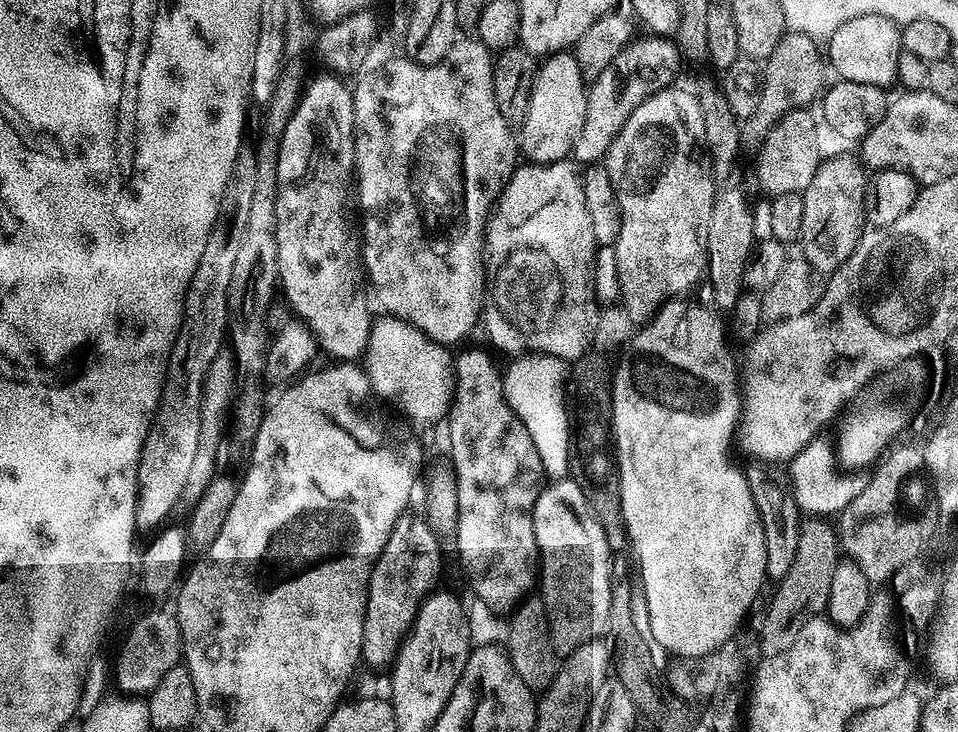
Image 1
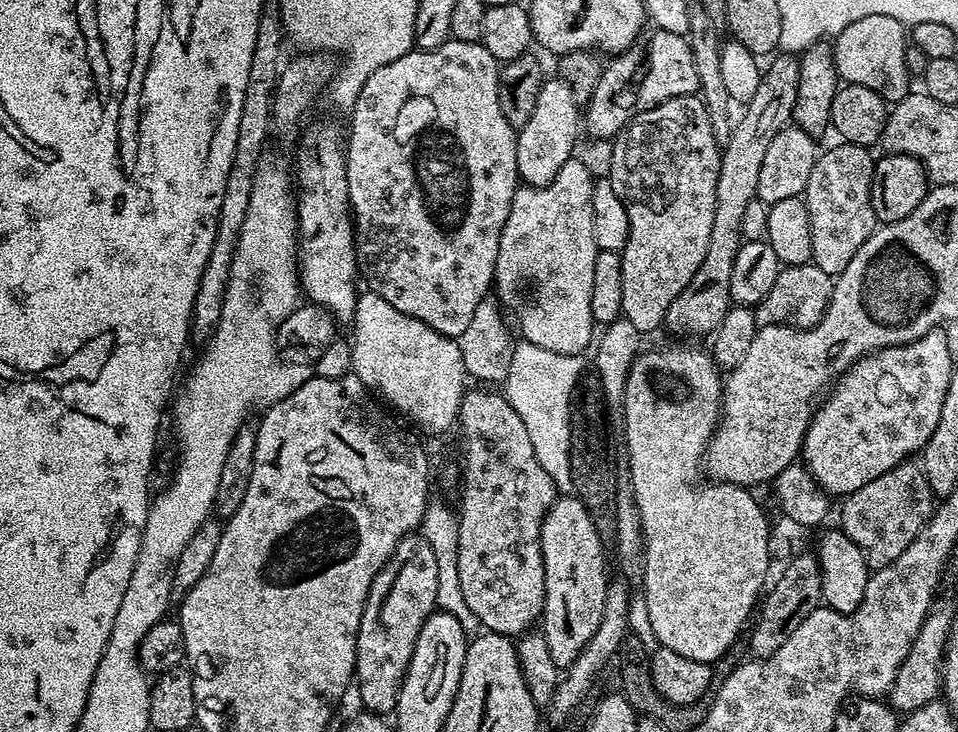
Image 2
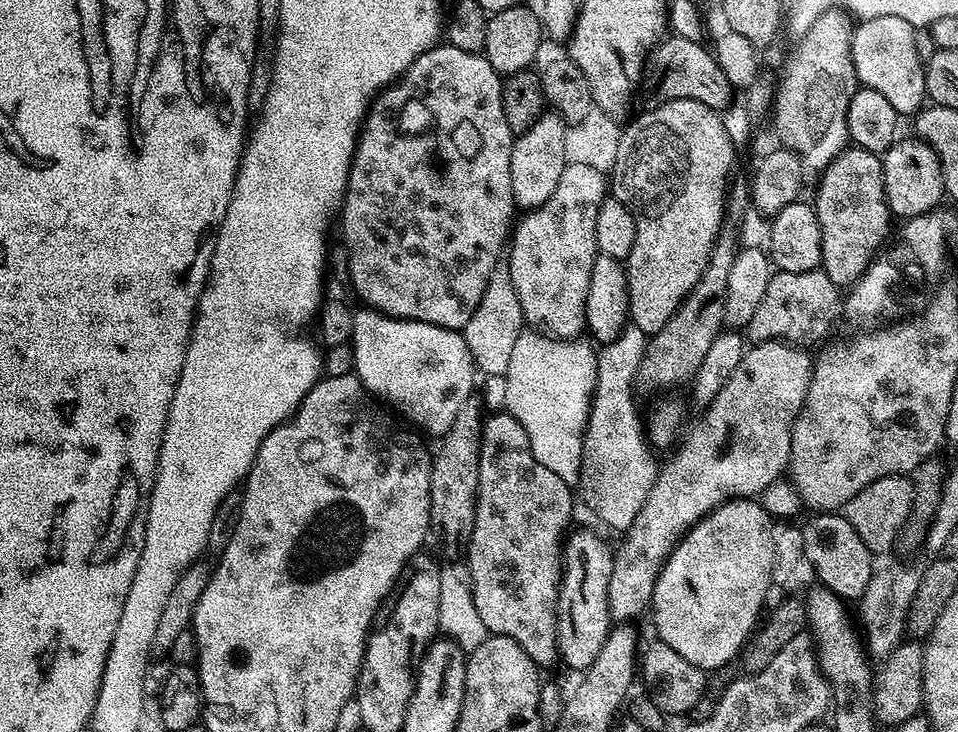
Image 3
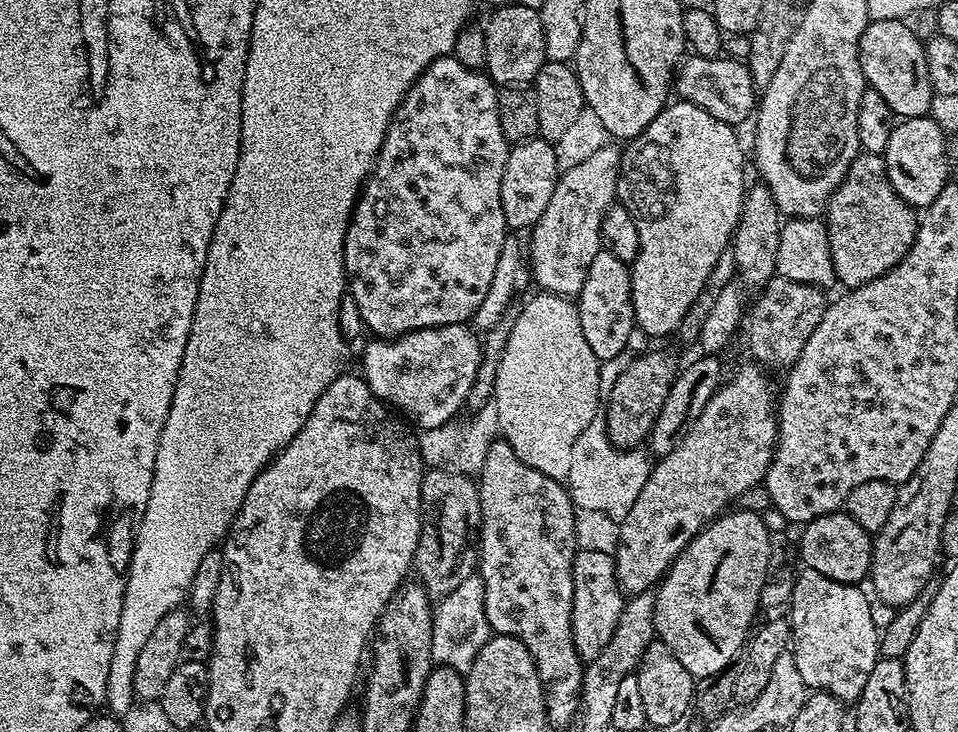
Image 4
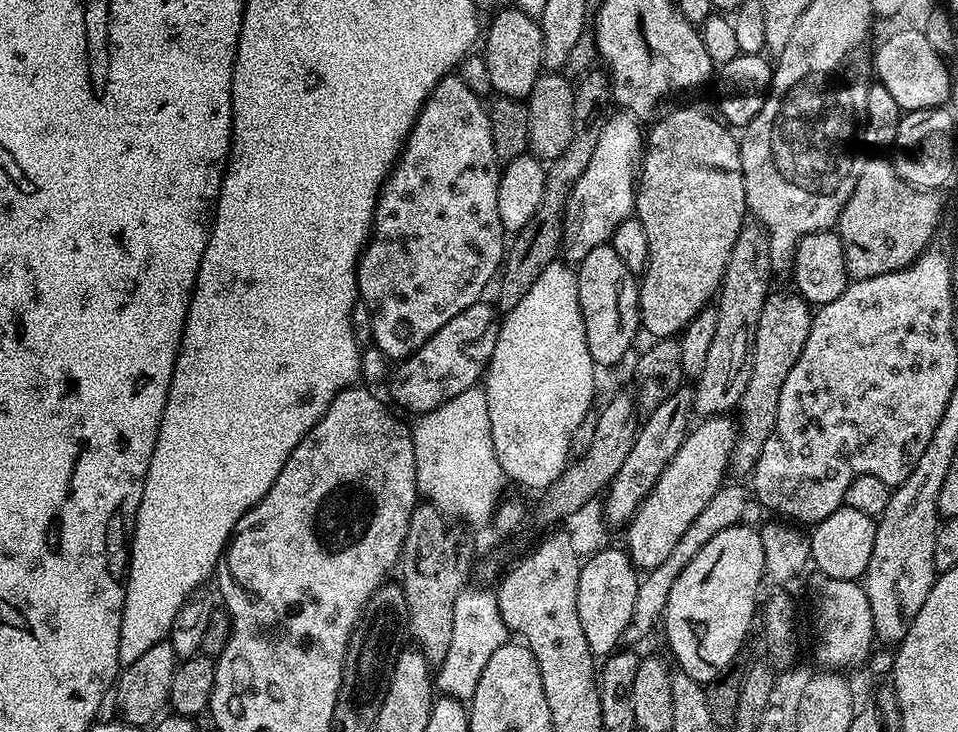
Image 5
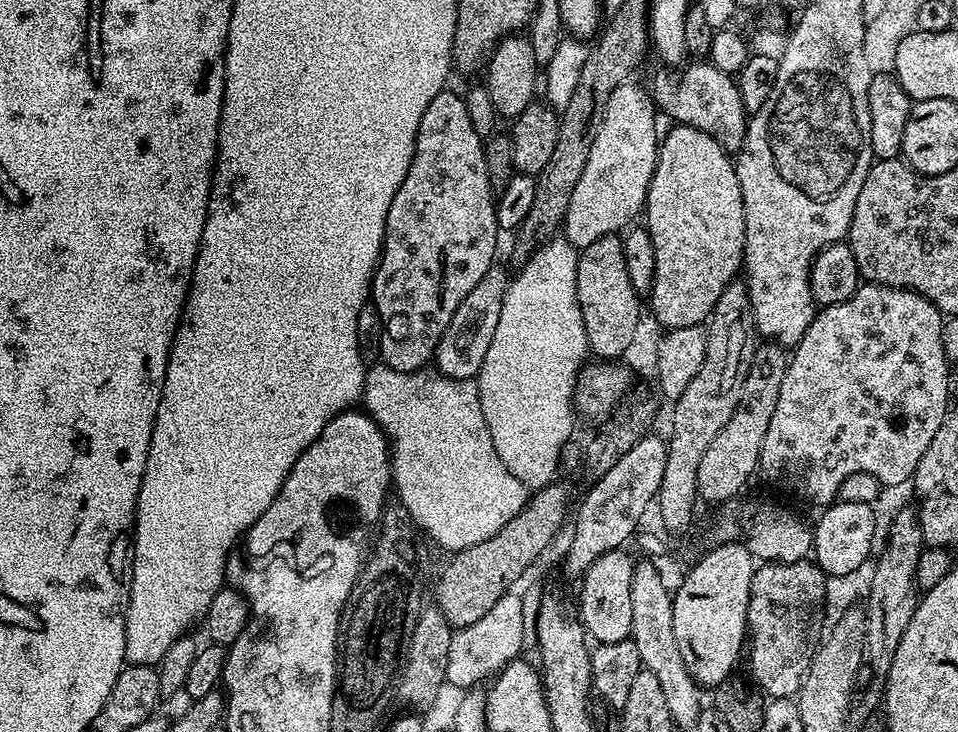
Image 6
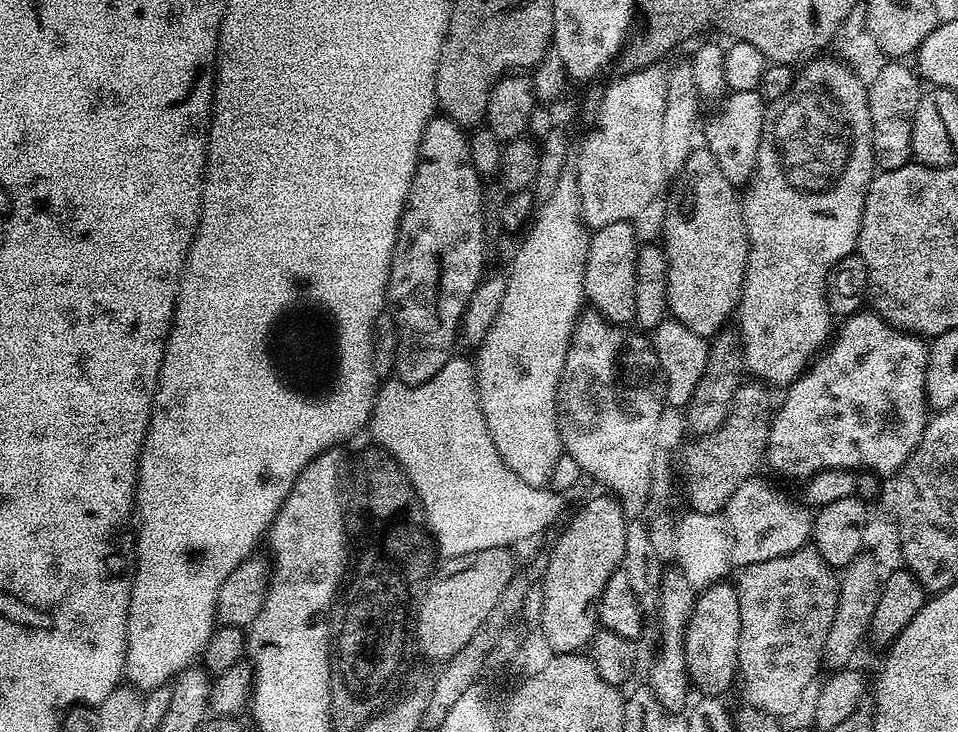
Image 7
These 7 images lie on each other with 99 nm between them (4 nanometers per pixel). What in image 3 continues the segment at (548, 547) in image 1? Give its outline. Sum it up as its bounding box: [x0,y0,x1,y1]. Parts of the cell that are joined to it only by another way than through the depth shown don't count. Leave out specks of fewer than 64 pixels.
[556,532,614,674]

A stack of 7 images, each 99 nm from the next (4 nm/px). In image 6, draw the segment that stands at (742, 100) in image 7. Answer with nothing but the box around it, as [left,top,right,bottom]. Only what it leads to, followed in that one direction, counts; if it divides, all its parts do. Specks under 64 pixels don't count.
[654,62,749,154]

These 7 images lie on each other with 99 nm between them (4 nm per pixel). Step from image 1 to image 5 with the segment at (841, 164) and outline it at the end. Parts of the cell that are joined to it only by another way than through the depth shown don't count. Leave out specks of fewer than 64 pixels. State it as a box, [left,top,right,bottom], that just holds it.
[838,159,940,280]

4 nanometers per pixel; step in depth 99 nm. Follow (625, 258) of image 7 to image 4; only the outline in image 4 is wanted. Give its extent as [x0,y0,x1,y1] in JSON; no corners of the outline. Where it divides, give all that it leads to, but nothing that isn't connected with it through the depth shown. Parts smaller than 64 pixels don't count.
[578,251,636,362]

